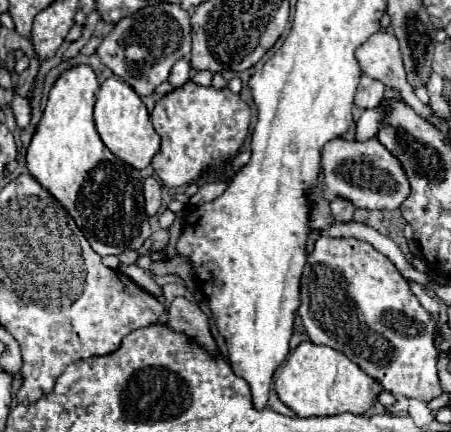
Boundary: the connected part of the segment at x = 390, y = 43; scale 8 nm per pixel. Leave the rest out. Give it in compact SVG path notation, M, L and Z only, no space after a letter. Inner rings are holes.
M375 32L365 44L361 44L355 52L355 58L361 66L361 70L371 76L381 80L385 86L399 88L403 94L403 100L423 118L427 118L427 112L431 112L423 102L413 100L413 88L405 78L403 70L403 60L399 52L399 42L395 40L393 34L387 32Z

